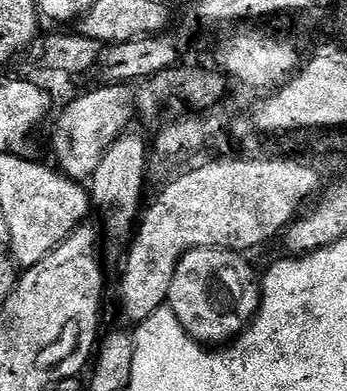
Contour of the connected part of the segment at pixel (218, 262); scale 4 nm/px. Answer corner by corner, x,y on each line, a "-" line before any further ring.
203,247
194,249
182,257
174,273
174,285
170,285
168,303
184,328
194,339
205,345
227,345
241,335
251,323
262,302
262,279
252,268
247,254
227,251
225,247

